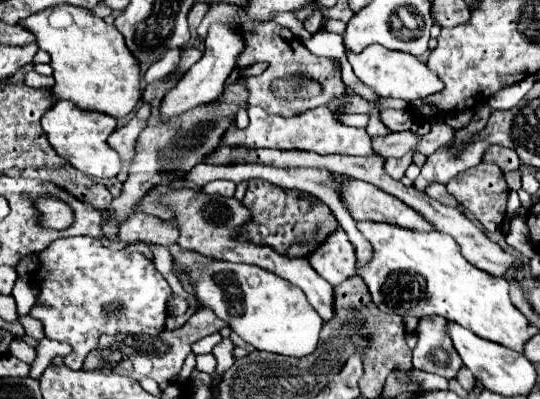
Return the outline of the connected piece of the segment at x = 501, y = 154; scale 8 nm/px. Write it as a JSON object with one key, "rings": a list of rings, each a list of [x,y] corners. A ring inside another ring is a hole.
{"rings":[[[490,146],[482,158],[482,162],[494,162],[494,164],[500,164],[500,168],[504,172],[510,172],[510,170],[516,170],[520,166],[520,160],[516,156],[514,150],[510,148],[502,148],[502,146]]]}

